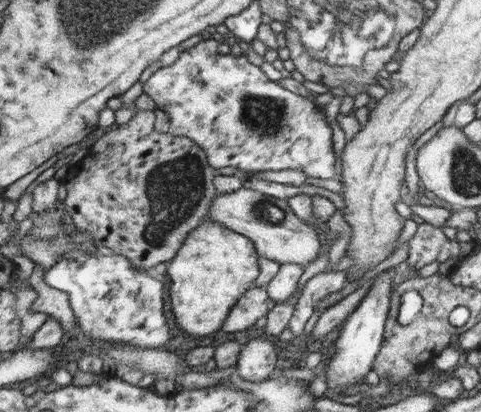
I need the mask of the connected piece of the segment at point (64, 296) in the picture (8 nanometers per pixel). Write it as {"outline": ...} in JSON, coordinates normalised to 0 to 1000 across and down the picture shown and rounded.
{"outline":[[[73,641],[58,684],[81,709],[81,728],[69,738],[62,757],[94,757],[127,782],[135,808],[158,791],[160,765],[150,745],[148,716],[133,704],[106,697],[94,680],[89,648]]]}

